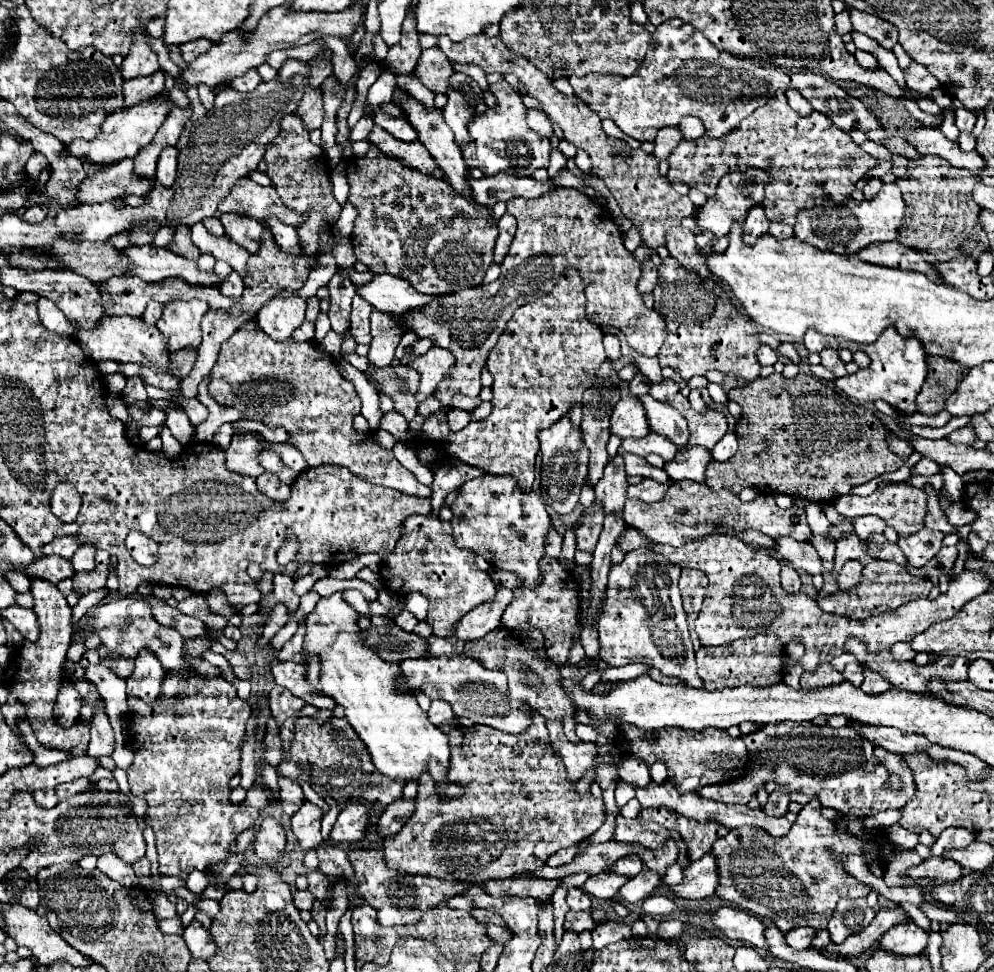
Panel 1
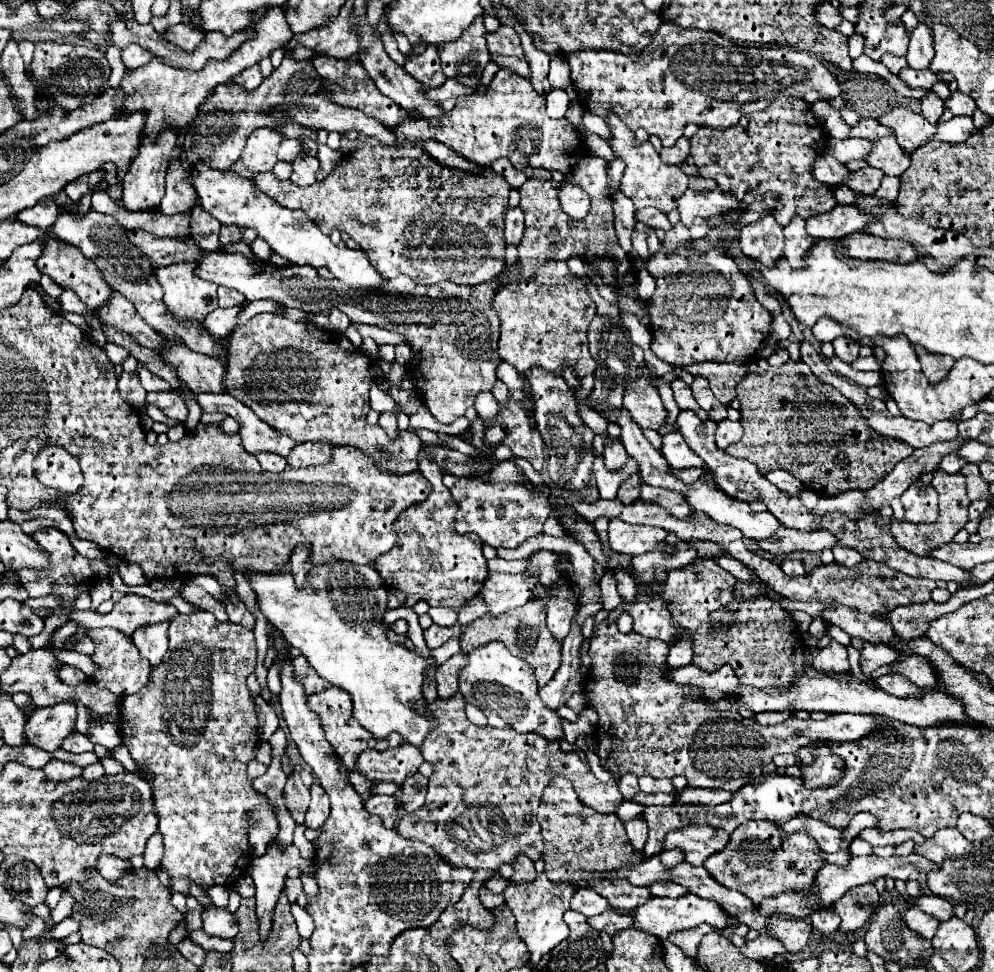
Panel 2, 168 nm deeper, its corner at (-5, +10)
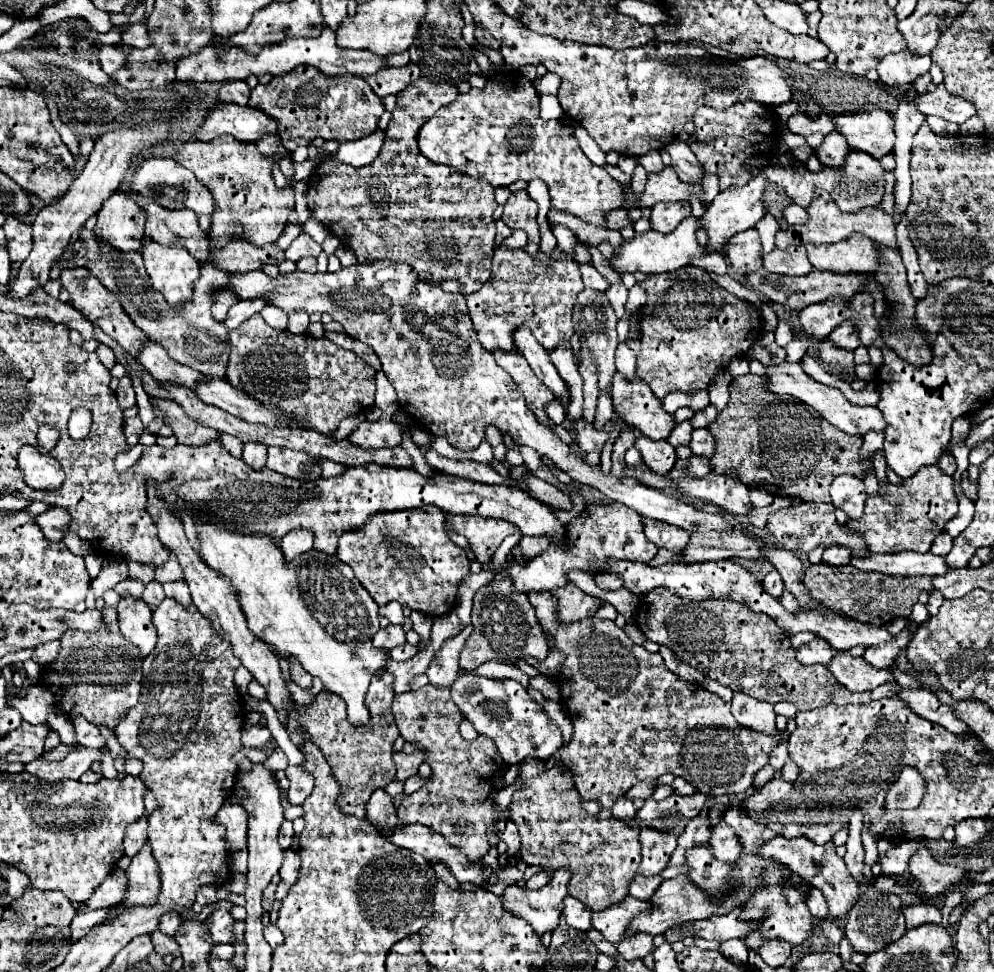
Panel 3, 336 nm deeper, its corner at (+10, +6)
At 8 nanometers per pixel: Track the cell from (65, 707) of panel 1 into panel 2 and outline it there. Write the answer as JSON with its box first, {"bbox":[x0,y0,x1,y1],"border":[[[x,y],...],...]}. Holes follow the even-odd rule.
{"bbox":[27,702,77,752],"border":[[[63,702],[47,708],[35,708],[27,720],[27,740],[47,752],[55,752],[61,740],[75,730],[77,706],[75,702]]]}

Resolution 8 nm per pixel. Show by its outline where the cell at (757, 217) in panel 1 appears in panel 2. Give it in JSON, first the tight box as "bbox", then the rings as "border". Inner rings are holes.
{"bbox":[739,214,783,266],"border":[[[767,214],[741,230],[739,244],[745,256],[773,266],[783,254],[783,226],[775,222],[773,214]]]}

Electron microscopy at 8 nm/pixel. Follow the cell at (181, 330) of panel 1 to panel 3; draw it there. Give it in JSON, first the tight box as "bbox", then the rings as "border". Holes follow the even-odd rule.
{"bbox":[140,242,200,306],"border":[[[146,242],[140,254],[152,286],[166,296],[170,306],[190,300],[192,286],[200,274],[200,264],[196,264],[188,250]]]}

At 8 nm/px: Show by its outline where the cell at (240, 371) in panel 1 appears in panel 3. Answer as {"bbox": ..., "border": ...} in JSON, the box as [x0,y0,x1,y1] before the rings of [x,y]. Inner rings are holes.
{"bbox":[226,314,376,434],"border":[[[256,314],[236,330],[230,330],[230,346],[232,354],[226,380],[232,386],[244,390],[258,402],[298,416],[320,434],[334,432],[340,420],[374,404],[376,370],[352,350],[340,348],[328,338],[316,340],[310,334],[294,336],[288,330],[274,330]]]}

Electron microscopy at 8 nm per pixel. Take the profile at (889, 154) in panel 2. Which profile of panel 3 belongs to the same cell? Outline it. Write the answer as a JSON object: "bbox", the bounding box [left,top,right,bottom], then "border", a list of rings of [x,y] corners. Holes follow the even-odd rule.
{"bbox":[816,132,850,166],"border":[[[830,132],[824,138],[824,142],[816,148],[818,160],[822,164],[828,164],[828,166],[842,166],[848,152],[850,152],[850,148],[848,148],[846,140],[838,132]]]}

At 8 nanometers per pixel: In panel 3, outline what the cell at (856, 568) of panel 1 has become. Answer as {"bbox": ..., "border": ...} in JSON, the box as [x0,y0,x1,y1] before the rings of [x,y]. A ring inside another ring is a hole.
{"bbox":[822,546,852,566],"border":[[[828,546],[826,552],[824,552],[824,556],[822,556],[822,562],[824,564],[832,564],[832,566],[840,566],[840,564],[848,562],[850,554],[852,552],[846,546],[832,546],[832,548]]]}

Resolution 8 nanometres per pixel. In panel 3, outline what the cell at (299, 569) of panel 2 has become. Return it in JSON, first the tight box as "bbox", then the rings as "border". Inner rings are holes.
{"bbox":[280,528,314,560],"border":[[[304,528],[290,530],[280,542],[286,560],[292,560],[298,554],[304,554],[304,552],[312,550],[312,544],[314,544],[314,534],[312,534],[312,530],[304,530]]]}

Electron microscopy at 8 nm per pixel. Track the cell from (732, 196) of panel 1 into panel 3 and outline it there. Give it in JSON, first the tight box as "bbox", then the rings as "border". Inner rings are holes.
{"bbox":[650,202,690,234],"border":[[[658,202],[656,206],[652,206],[650,228],[656,232],[662,232],[662,234],[668,234],[688,216],[690,216],[690,206],[686,206],[686,204]]]}

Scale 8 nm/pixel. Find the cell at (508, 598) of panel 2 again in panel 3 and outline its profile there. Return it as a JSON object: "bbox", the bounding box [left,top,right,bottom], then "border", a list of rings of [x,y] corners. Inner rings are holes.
{"bbox":[510,502,658,592],"border":[[[612,502],[610,504],[590,504],[584,516],[572,518],[566,524],[566,546],[550,544],[540,556],[532,558],[526,566],[512,564],[510,576],[514,578],[514,588],[522,592],[530,590],[554,590],[556,586],[568,584],[570,570],[582,570],[588,574],[598,574],[608,568],[608,560],[632,560],[648,562],[656,556],[658,546],[652,546],[642,532],[642,518],[626,505]]]}

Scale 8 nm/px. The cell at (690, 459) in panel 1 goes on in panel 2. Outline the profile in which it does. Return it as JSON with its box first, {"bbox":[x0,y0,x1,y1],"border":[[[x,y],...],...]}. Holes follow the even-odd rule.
{"bbox":[663,430,705,470],"border":[[[667,430],[663,434],[663,456],[667,458],[669,466],[673,470],[693,468],[693,466],[705,466],[703,458],[699,458],[683,440],[683,436],[677,430]]]}

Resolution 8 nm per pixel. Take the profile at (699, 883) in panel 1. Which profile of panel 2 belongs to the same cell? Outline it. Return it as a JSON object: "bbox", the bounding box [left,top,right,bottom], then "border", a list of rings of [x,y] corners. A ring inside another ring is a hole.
{"bbox":[649,880,687,898],"border":[[[659,880],[659,882],[653,882],[649,886],[651,894],[653,896],[669,896],[669,898],[679,898],[683,894],[687,894],[687,888],[673,882],[673,880]]]}

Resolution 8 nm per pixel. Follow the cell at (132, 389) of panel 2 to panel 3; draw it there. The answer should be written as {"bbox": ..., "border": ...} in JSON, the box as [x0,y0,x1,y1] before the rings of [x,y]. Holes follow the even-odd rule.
{"bbox":[116,376,136,408],"border":[[[128,376],[120,378],[118,390],[116,390],[116,398],[120,402],[122,408],[130,408],[136,404],[136,396],[134,396],[134,388],[132,388],[132,380]]]}

